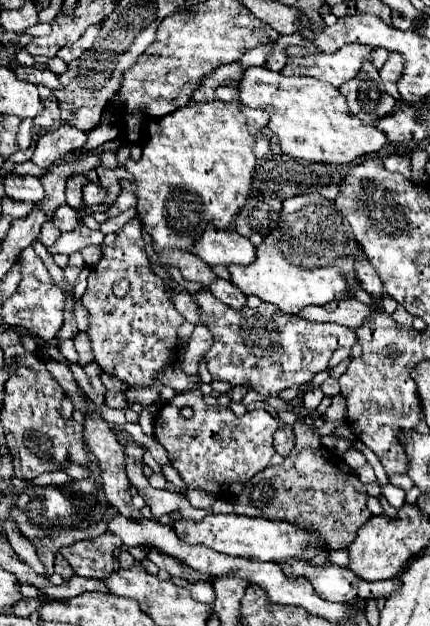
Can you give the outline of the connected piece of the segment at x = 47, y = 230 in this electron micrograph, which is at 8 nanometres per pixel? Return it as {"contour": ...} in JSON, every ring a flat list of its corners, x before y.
{"contour":[[44,223,38,241,40,241,42,245,54,245,54,241,56,241,60,235,62,235,62,231,60,231,54,223]]}

